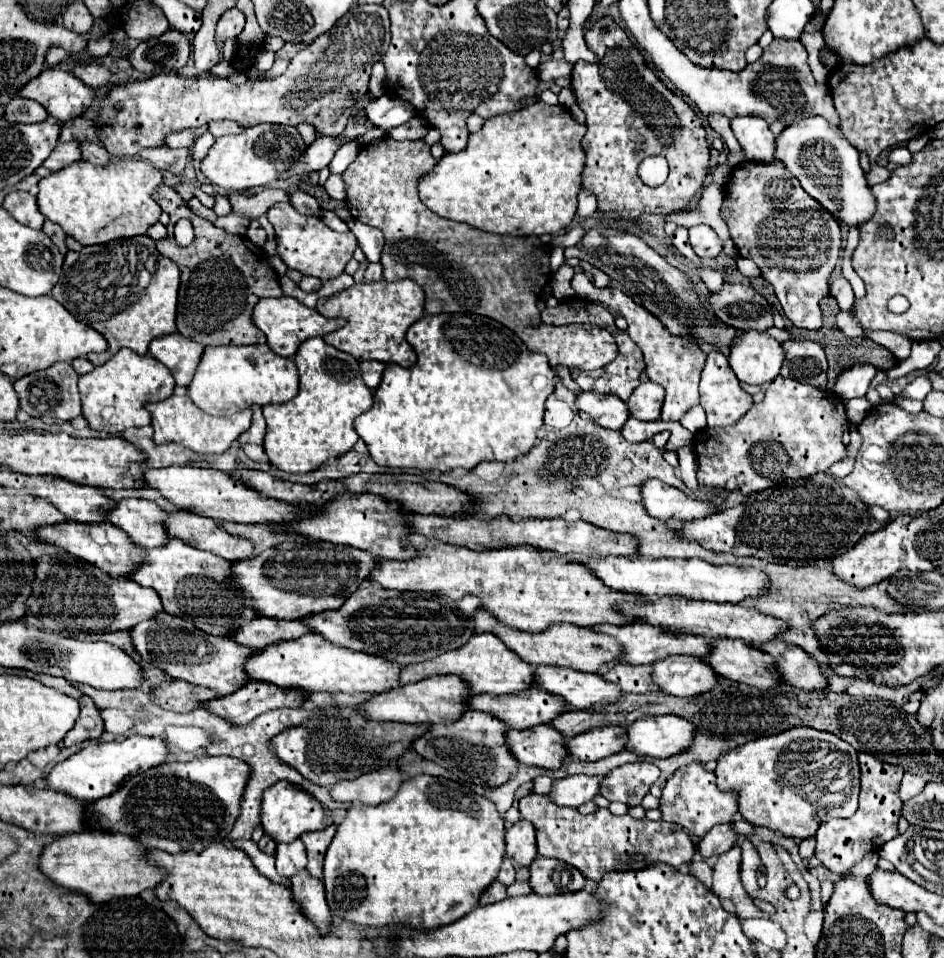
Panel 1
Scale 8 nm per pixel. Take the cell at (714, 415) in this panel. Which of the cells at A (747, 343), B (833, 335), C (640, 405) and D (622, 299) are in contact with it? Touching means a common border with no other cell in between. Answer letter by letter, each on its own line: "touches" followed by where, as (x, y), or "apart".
A: touches (732, 369)
B: apart
C: apart
D: touches (699, 380)

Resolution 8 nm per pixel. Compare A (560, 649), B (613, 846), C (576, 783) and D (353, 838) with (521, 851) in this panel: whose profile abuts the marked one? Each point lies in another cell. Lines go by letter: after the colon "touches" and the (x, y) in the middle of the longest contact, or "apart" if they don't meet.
A: apart
B: touches (535, 833)
C: apart
D: touches (504, 842)

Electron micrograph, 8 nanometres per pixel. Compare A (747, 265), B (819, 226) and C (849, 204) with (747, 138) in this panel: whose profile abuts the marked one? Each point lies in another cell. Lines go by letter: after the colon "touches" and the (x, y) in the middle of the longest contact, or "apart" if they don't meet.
A: apart
B: touches (760, 162)
C: touches (775, 148)

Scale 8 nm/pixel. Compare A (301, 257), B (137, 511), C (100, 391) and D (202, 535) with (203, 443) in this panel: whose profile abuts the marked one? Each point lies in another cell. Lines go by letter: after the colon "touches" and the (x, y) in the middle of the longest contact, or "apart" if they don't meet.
A: apart
B: apart
C: touches (154, 402)
D: apart

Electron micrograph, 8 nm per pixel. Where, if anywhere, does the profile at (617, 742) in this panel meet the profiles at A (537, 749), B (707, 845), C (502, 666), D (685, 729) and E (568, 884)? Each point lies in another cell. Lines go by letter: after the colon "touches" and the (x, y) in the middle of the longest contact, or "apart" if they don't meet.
A: touches (565, 748)
B: apart
C: apart
D: touches (626, 738)
E: apart

